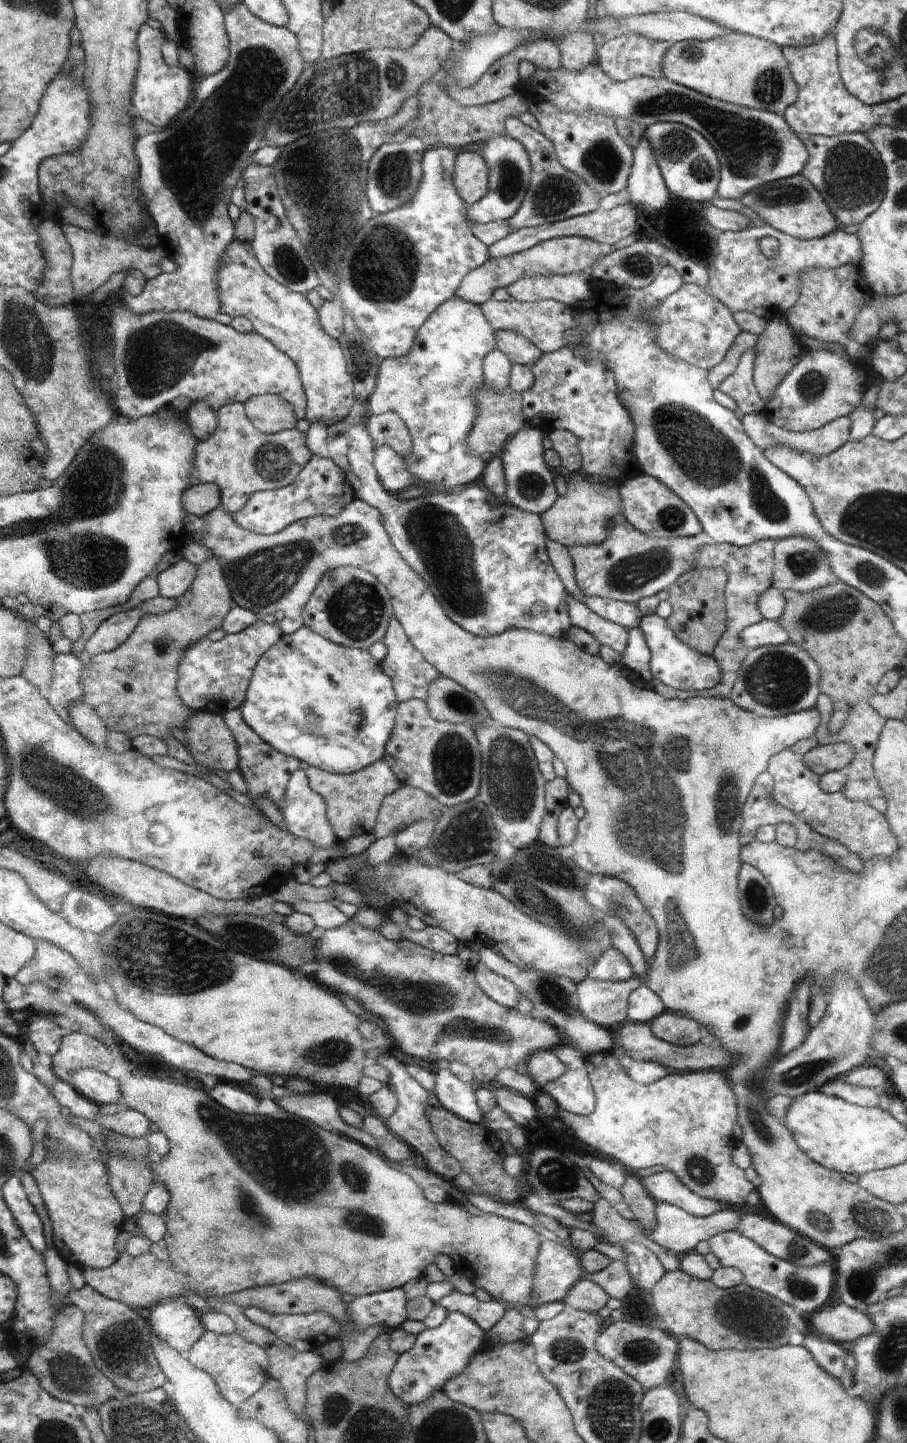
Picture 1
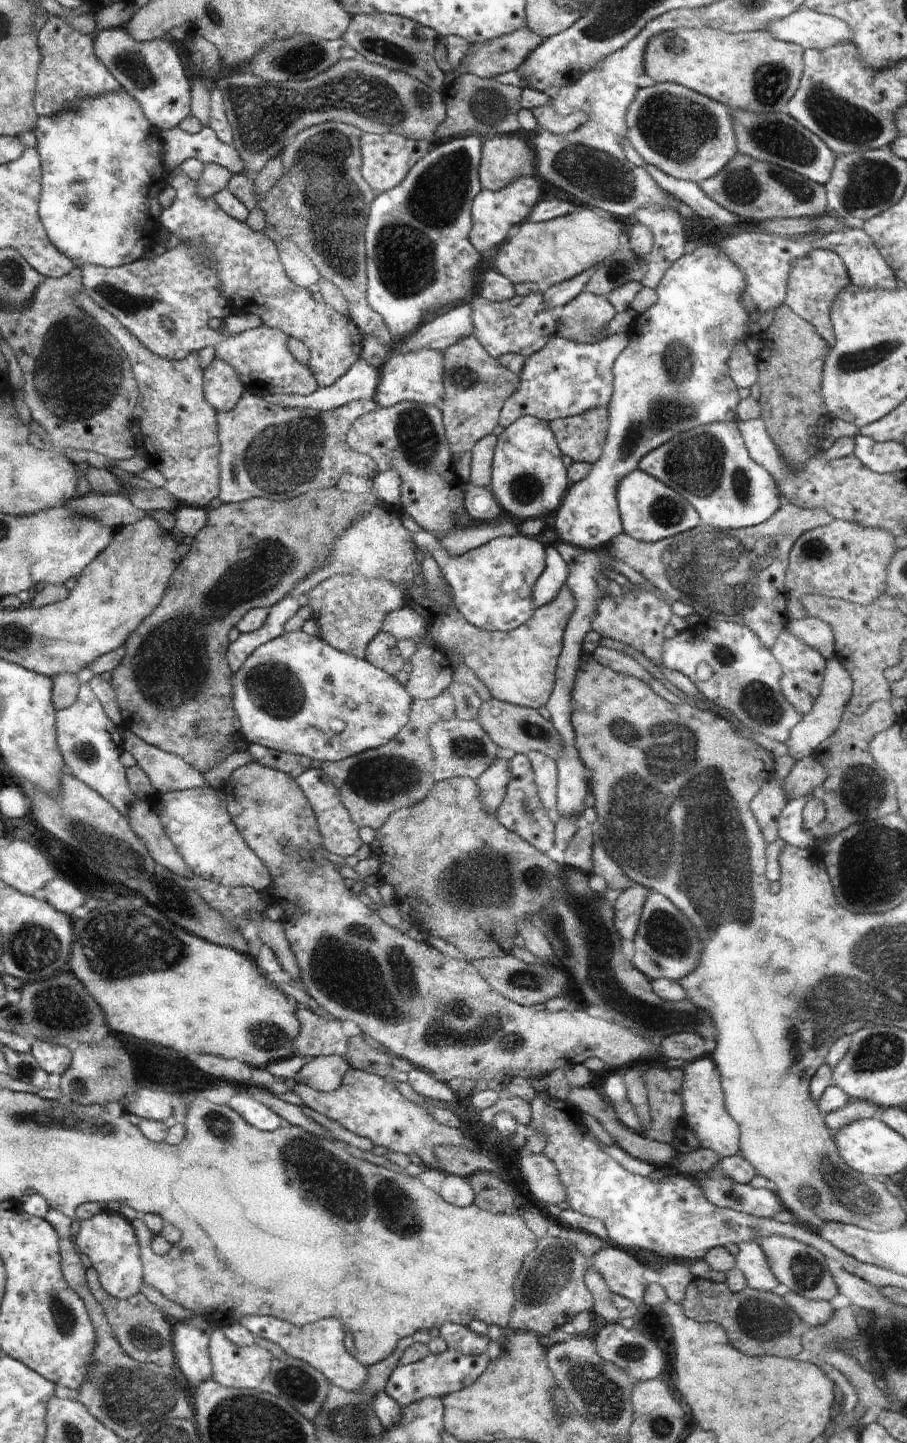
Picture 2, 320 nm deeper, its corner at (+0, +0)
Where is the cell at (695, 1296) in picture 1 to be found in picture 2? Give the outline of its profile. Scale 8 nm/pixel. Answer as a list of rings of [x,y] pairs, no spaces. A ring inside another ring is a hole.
[[[694,1278],[686,1287],[681,1306],[688,1318],[724,1327],[729,1337],[732,1334],[732,1342],[736,1342],[736,1348],[744,1350],[746,1354],[758,1354],[758,1350],[764,1352],[764,1348],[770,1348],[768,1354],[794,1358],[803,1350],[801,1338],[805,1326],[786,1300],[776,1293],[748,1286],[736,1293],[726,1282],[715,1283],[709,1279]]]

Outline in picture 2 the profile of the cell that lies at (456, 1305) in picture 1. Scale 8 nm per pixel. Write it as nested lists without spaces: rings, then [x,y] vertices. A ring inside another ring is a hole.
[[[448,1323],[446,1325],[442,1325],[439,1328],[439,1331],[441,1337],[445,1340],[448,1348],[456,1349],[459,1353],[462,1353],[463,1355],[484,1355],[490,1341],[488,1337],[477,1336],[469,1329],[468,1326],[458,1325],[456,1323]]]

